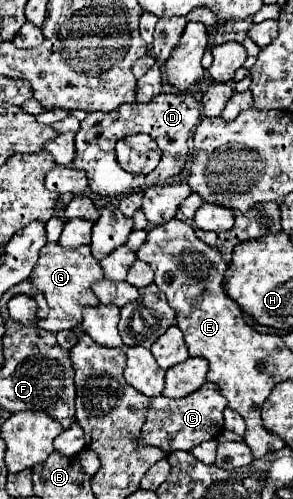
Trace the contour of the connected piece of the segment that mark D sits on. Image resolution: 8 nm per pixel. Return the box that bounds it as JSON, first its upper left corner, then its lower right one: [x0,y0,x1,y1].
[74,93,200,197]

